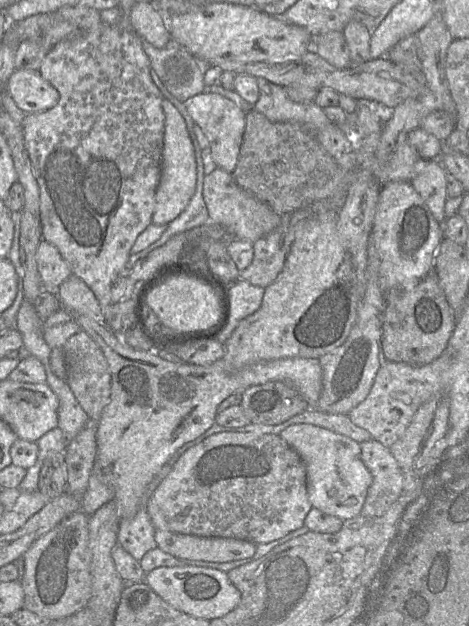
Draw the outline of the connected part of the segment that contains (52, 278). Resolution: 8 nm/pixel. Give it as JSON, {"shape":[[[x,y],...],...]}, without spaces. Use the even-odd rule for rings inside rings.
{"shape":[[[44,239],[37,248],[36,260],[44,289],[51,290],[58,295],[60,285],[72,275],[68,263],[59,250]]]}

